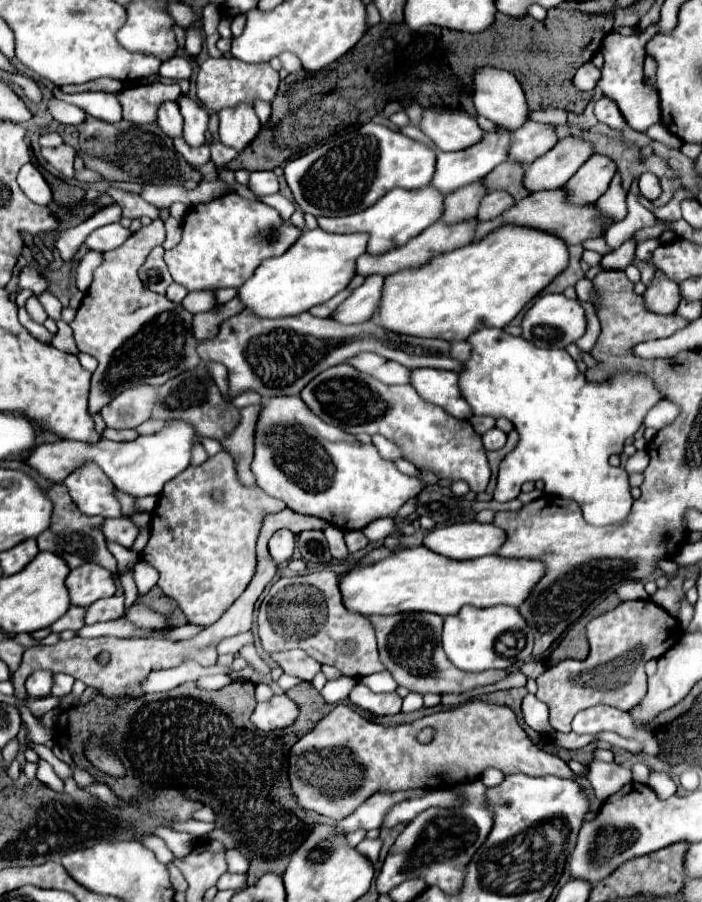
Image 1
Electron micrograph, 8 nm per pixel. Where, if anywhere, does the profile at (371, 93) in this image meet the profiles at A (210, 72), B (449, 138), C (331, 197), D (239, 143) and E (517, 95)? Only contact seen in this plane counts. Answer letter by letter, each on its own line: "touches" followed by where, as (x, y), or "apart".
A: touches (277, 90)
B: touches (469, 113)
C: touches (293, 158)
D: touches (251, 141)
E: touches (502, 69)

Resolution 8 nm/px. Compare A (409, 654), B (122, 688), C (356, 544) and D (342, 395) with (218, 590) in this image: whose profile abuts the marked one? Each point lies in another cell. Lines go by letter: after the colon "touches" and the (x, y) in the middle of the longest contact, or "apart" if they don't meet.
A: apart
B: touches (255, 567)
C: apart
D: apart

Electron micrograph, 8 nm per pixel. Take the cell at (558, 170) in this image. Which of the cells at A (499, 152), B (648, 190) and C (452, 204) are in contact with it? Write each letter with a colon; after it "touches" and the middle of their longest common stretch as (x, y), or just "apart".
A: apart
B: apart
C: apart

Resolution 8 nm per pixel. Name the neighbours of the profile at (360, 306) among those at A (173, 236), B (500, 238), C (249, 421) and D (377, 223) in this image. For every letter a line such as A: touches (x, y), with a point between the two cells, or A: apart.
A: apart
B: touches (381, 298)
C: apart
D: apart

